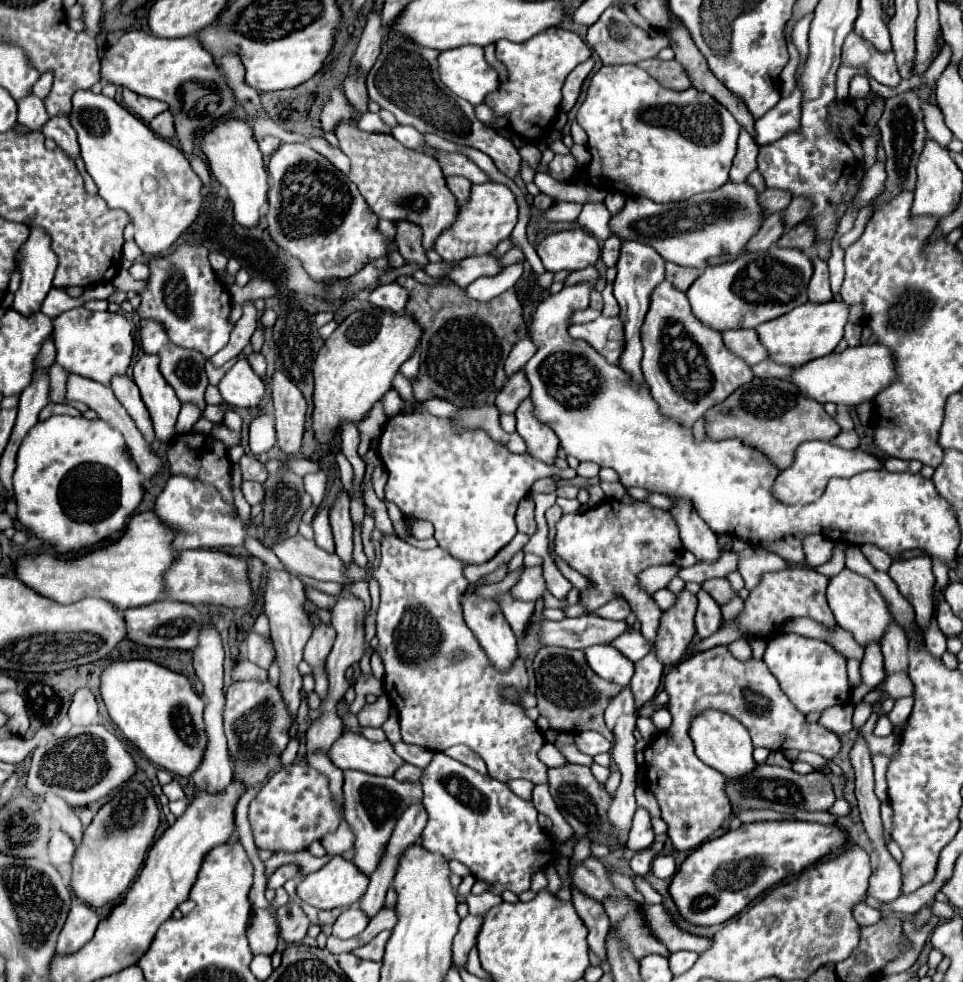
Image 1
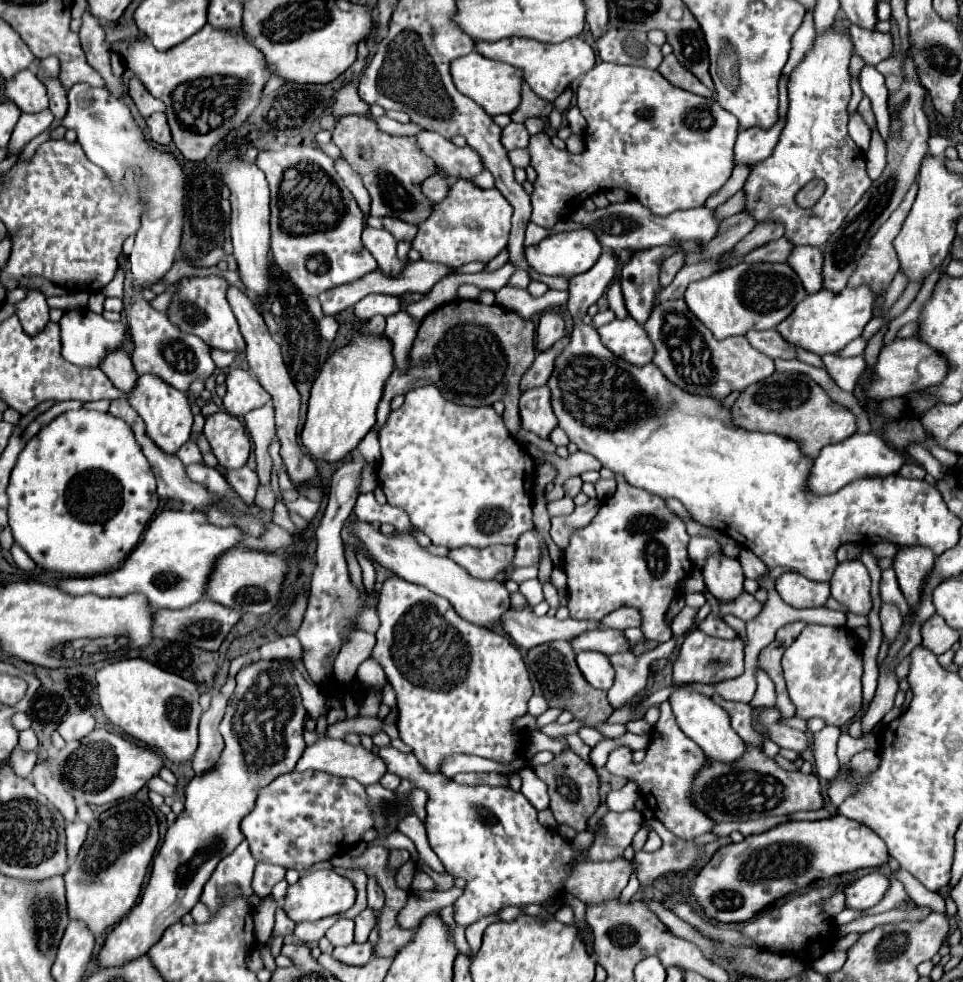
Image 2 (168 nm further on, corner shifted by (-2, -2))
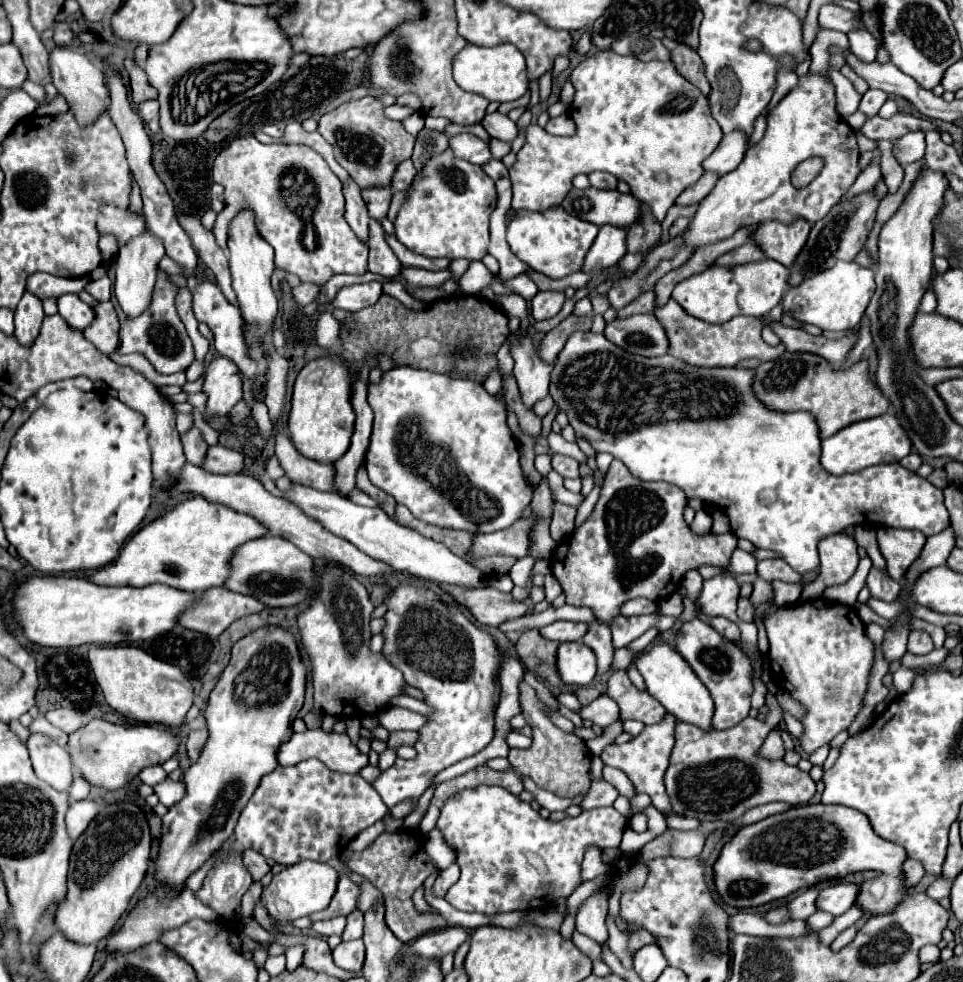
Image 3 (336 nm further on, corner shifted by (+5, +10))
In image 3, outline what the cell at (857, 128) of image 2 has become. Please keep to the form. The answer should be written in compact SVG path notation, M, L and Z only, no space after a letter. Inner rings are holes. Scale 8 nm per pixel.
M830 54L830 64L828 64L828 76L832 80L832 84L836 86L836 102L838 102L838 114L842 118L854 114L858 110L860 104L860 94L854 90L852 82L840 72L840 68L844 66L844 58L840 54Z

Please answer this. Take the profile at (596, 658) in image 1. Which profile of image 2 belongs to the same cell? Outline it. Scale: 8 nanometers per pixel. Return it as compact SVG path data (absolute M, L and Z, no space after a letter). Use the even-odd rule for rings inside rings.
M579 652L577 654L577 666L583 674L583 678L597 690L607 690L613 684L615 670L611 670L611 662L601 652Z

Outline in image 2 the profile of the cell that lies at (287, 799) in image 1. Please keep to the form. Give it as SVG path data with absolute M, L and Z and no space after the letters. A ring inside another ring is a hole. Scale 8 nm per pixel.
M289 772L259 790L257 804L241 822L257 862L293 868L305 874L313 864L349 852L361 836L373 828L373 816L365 786L351 778L337 778L325 772Z

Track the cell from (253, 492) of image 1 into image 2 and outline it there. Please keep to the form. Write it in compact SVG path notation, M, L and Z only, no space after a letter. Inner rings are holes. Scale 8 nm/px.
M241 466L237 470L225 470L225 480L227 484L231 484L231 488L243 498L243 502L251 504L255 500L255 492L257 492L257 486L259 486L259 478L257 478L257 472L247 468L247 466Z

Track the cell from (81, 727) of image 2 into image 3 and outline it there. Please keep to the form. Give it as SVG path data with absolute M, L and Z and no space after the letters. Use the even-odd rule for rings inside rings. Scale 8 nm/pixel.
M56 708L46 712L46 720L54 726L58 726L60 730L64 730L66 734L76 732L78 728L84 726L84 716L82 712L74 710L74 708Z

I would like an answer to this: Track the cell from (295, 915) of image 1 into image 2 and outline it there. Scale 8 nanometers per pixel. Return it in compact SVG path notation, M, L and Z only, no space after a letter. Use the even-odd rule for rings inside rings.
M335 914L331 918L323 918L323 920L317 920L317 922L303 922L303 924L297 924L295 928L295 936L303 942L317 942L325 936L325 932L339 920L343 918L343 914Z

